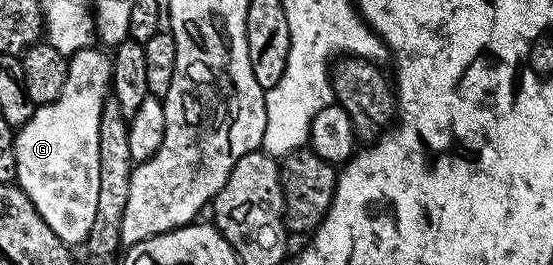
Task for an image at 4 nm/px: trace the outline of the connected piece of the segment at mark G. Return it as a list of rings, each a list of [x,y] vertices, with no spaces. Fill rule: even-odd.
[[[98,46],[69,57],[68,82],[55,100],[37,105],[28,122],[17,129],[16,184],[48,222],[52,234],[67,246],[85,245],[96,218],[100,191],[100,114],[112,87],[113,59]]]

